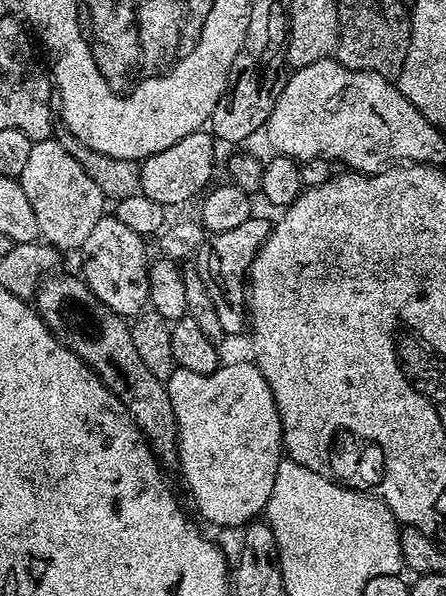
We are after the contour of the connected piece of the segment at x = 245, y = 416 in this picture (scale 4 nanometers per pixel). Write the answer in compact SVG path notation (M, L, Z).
M247 361L220 364L219 369L209 375L197 375L197 371L176 368L175 374L165 382L169 403L173 403L173 415L177 419L179 465L183 468L187 489L200 515L211 527L243 527L266 510L269 495L273 495L273 479L284 452L283 428L273 391L258 365Z

